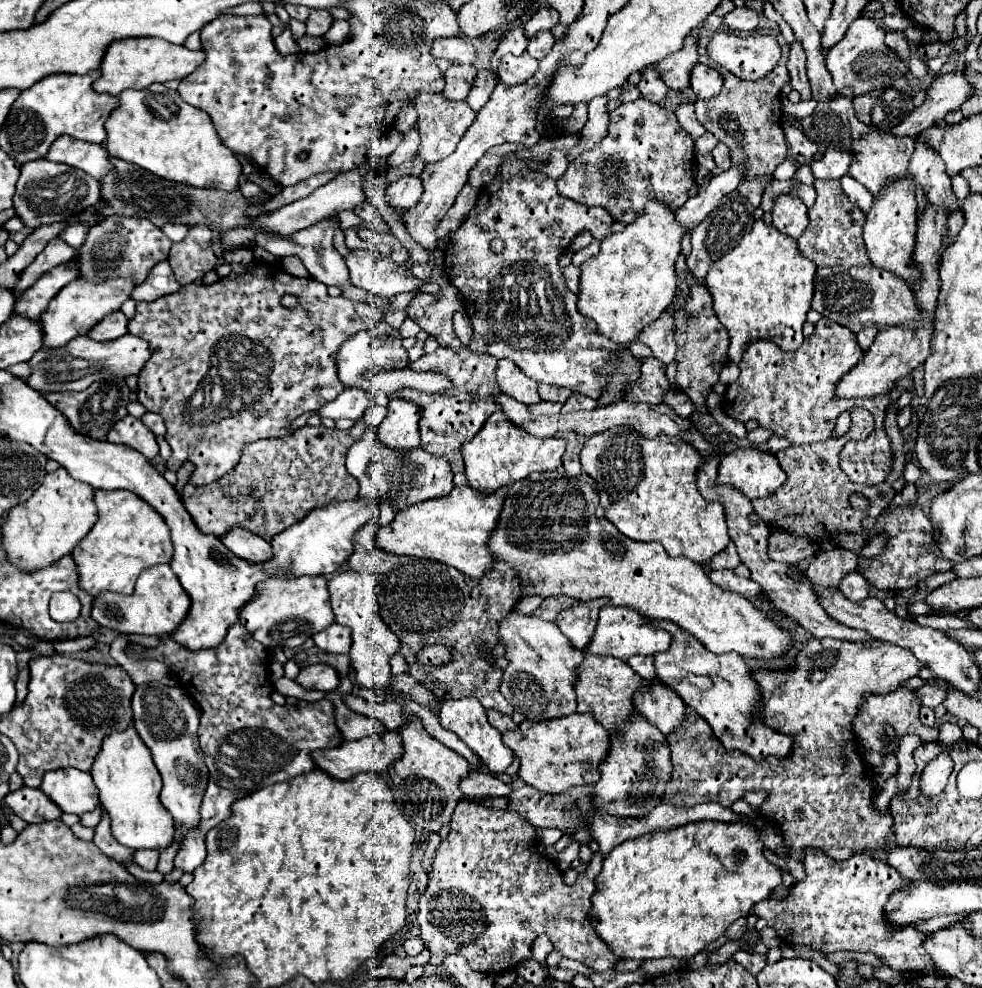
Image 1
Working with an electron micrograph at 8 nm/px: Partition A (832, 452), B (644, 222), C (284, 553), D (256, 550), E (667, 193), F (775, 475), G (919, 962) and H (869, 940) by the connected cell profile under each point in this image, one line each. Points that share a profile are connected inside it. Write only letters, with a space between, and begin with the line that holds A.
A
B
C
D
E
F
G H

